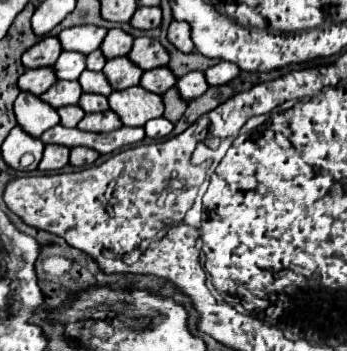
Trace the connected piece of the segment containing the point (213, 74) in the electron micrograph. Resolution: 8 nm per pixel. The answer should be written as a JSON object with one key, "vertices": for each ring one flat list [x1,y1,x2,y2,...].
{"vertices":[[219,61,217,65,213,65,205,71,205,79,209,85,225,85,231,79,235,79,239,75,239,71,241,69,237,69,237,65,229,63,229,61]]}

